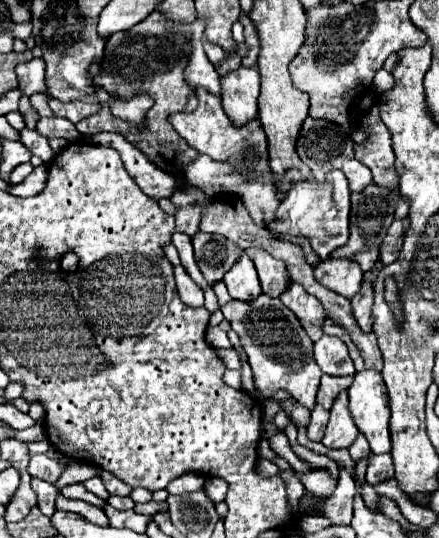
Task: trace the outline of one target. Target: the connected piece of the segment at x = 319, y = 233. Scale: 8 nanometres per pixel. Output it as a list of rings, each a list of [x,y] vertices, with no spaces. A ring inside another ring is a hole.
[[[330,170],[324,182],[316,180],[294,182],[292,188],[286,192],[284,200],[280,202],[280,206],[276,208],[274,220],[268,224],[268,230],[276,234],[292,234],[292,236],[300,234],[308,238],[318,258],[326,260],[338,246],[344,246],[348,242],[350,238],[348,216],[350,216],[348,180],[340,170]]]

